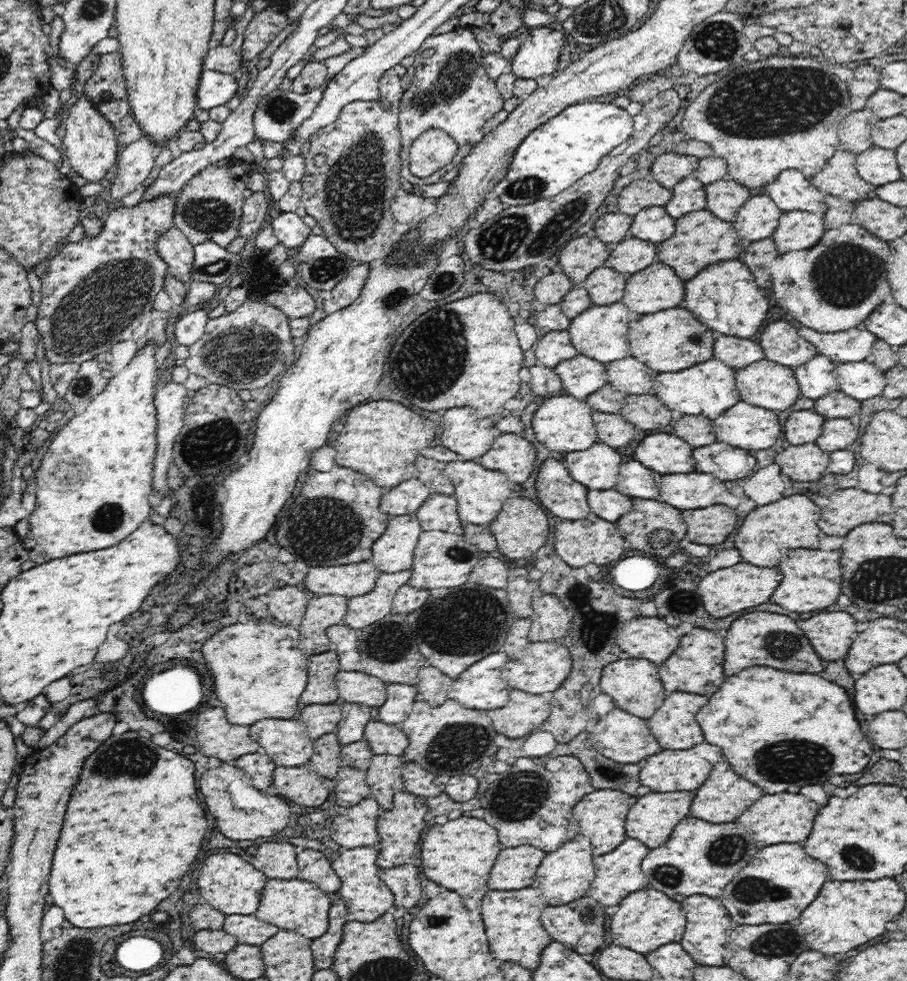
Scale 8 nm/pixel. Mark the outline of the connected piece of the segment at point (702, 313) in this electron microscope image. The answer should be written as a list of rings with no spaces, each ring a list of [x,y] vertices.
[[[738,260],[718,262],[702,270],[696,278],[688,280],[686,298],[682,306],[688,308],[702,324],[710,326],[712,330],[718,330],[726,336],[738,336],[738,338],[750,338],[752,334],[756,334],[764,324],[770,308],[768,298],[756,286],[750,270],[746,268],[746,264]]]

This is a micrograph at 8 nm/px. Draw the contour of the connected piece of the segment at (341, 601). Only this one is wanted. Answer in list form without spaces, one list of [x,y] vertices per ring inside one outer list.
[[[312,595],[299,626],[300,647],[308,656],[332,650],[327,628],[340,625],[349,599],[336,595]]]

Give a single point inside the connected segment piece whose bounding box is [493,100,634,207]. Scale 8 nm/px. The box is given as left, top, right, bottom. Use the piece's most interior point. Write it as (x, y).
(552, 158)

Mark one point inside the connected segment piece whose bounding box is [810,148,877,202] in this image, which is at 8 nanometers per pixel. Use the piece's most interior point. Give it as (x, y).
(840, 178)

